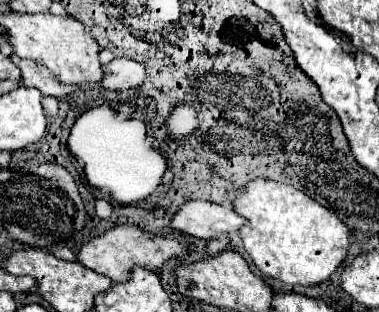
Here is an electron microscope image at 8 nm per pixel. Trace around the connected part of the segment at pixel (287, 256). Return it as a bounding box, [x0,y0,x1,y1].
[233,179,351,287]

